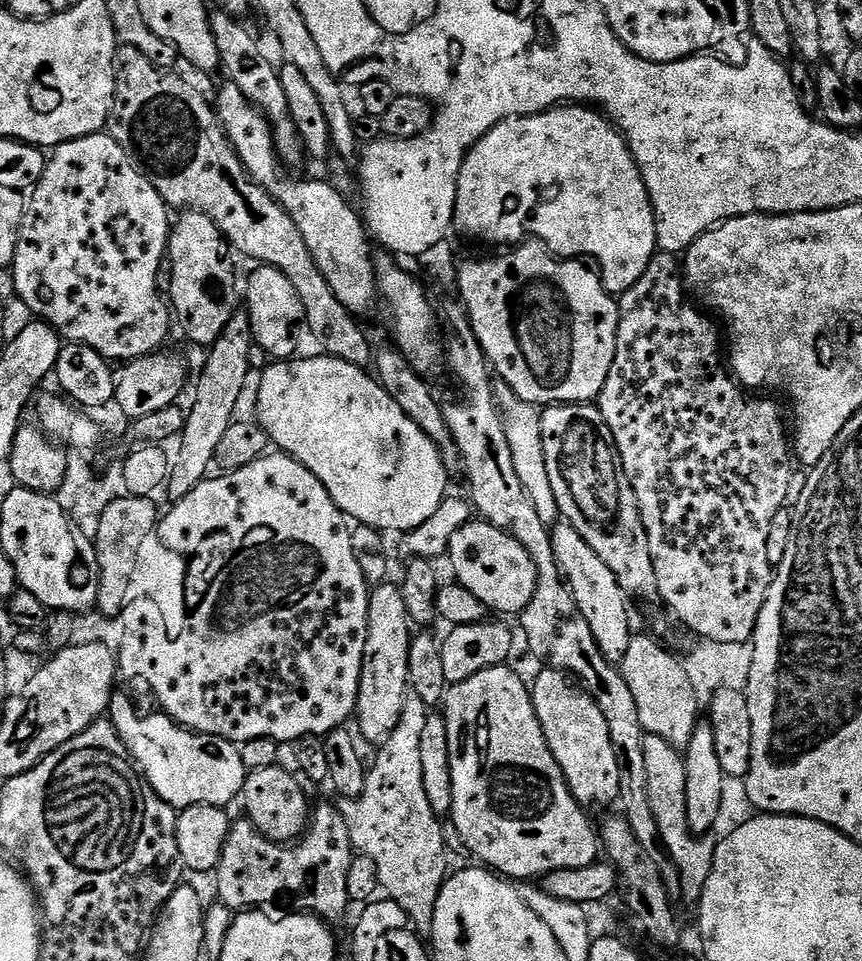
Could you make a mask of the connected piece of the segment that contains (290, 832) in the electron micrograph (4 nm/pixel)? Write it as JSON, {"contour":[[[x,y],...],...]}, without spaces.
{"contour":[[[278,767],[254,769],[249,771],[244,780],[244,791],[242,801],[246,818],[251,822],[267,840],[274,840],[277,844],[287,844],[295,842],[304,835],[310,819],[310,807],[308,808],[308,796],[304,793],[304,788],[299,784],[297,777]]]}

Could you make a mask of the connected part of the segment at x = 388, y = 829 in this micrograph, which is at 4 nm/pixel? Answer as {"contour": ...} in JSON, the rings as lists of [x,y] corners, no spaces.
{"contour":[[[412,698],[405,699],[404,708],[400,711],[398,722],[394,726],[392,733],[388,735],[377,748],[376,756],[370,760],[369,768],[367,769],[365,786],[356,799],[349,799],[347,802],[339,805],[340,816],[346,822],[346,830],[352,839],[353,849],[359,855],[370,858],[370,862],[374,864],[377,885],[382,889],[383,895],[389,900],[398,902],[398,906],[402,906],[402,910],[408,916],[408,923],[421,937],[428,938],[432,935],[432,923],[434,922],[434,906],[438,902],[438,894],[440,893],[440,886],[442,883],[442,875],[436,867],[440,864],[440,855],[444,852],[444,832],[440,829],[441,821],[434,814],[430,802],[426,802],[426,790],[422,787],[422,757],[421,752],[421,739],[422,739],[422,726],[426,726],[426,718],[430,714],[429,709],[424,706],[418,706],[417,701]]]}

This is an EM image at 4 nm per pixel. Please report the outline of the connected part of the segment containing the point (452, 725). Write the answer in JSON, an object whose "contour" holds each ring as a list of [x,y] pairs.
{"contour":[[[496,665],[464,679],[458,684],[451,685],[445,691],[442,701],[442,715],[447,730],[447,750],[450,754],[450,778],[452,779],[450,821],[452,820],[453,826],[456,827],[461,842],[480,859],[477,861],[481,865],[487,866],[491,871],[505,878],[511,878],[513,881],[528,882],[533,878],[541,878],[552,871],[570,870],[574,867],[586,867],[588,864],[597,863],[598,836],[594,831],[594,824],[588,821],[584,814],[585,809],[577,804],[576,799],[572,797],[572,792],[568,789],[564,775],[560,773],[560,767],[554,758],[554,754],[548,748],[544,731],[536,717],[529,685],[520,681],[518,673],[511,672],[507,665]]]}

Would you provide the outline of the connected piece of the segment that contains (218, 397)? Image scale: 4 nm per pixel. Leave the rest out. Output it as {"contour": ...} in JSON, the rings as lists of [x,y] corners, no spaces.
{"contour":[[[233,311],[226,322],[222,334],[207,349],[208,361],[200,372],[200,381],[196,384],[196,397],[192,400],[192,409],[187,409],[184,417],[184,430],[178,437],[180,449],[170,464],[166,481],[166,493],[169,501],[175,502],[186,498],[190,490],[194,490],[209,475],[208,468],[213,467],[212,458],[222,434],[234,422],[232,411],[240,404],[240,395],[244,392],[244,383],[253,371],[250,366],[250,350],[252,339],[252,324],[248,320],[247,311]]]}

